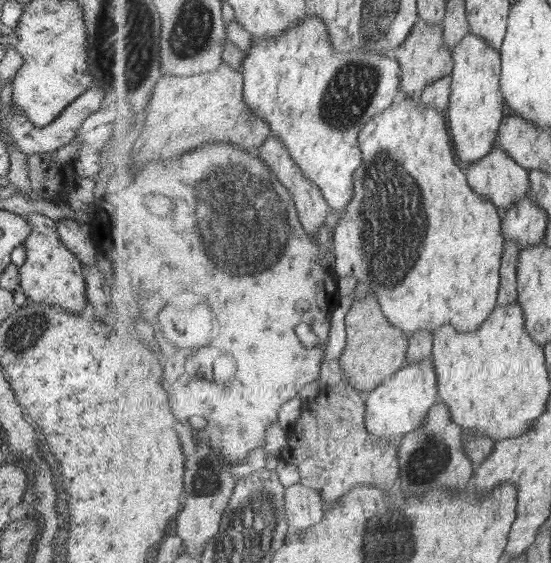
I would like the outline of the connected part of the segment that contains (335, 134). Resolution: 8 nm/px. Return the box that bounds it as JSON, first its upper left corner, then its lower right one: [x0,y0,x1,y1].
[244,16,402,216]

